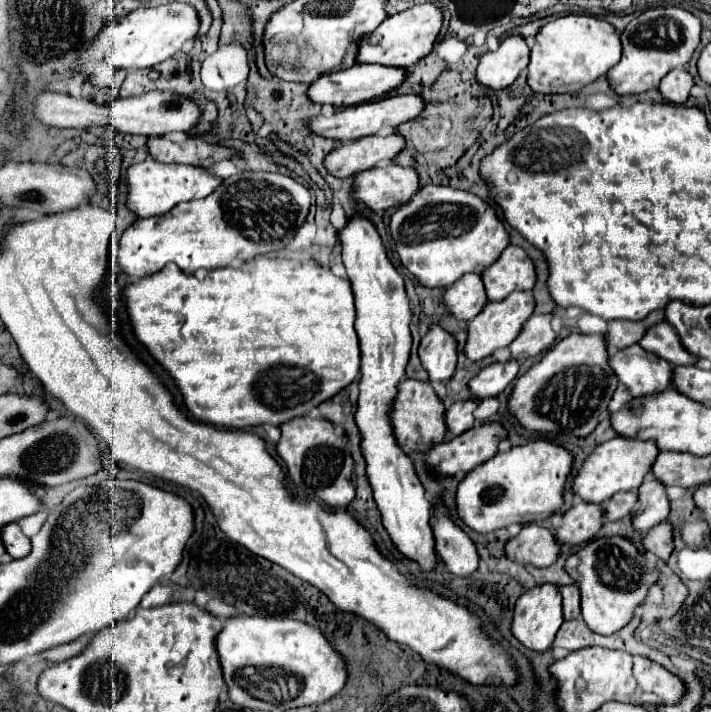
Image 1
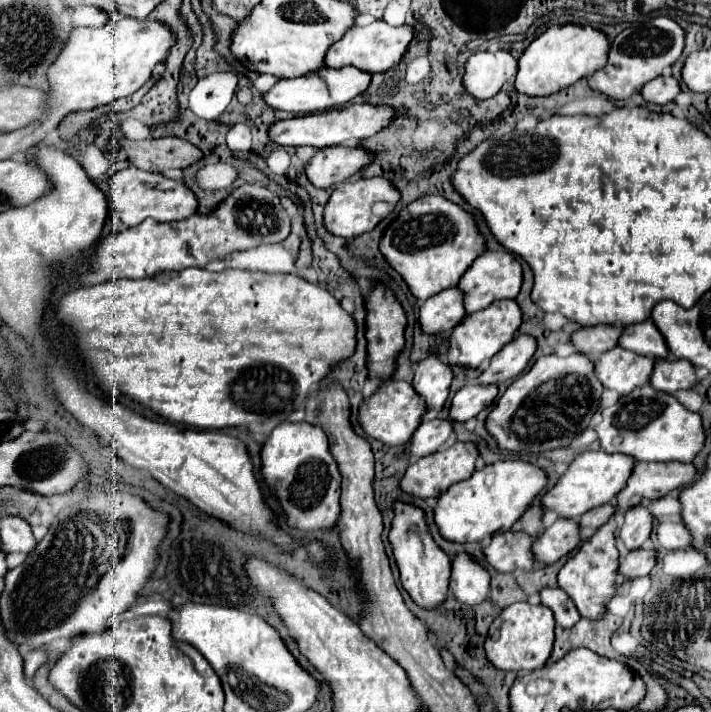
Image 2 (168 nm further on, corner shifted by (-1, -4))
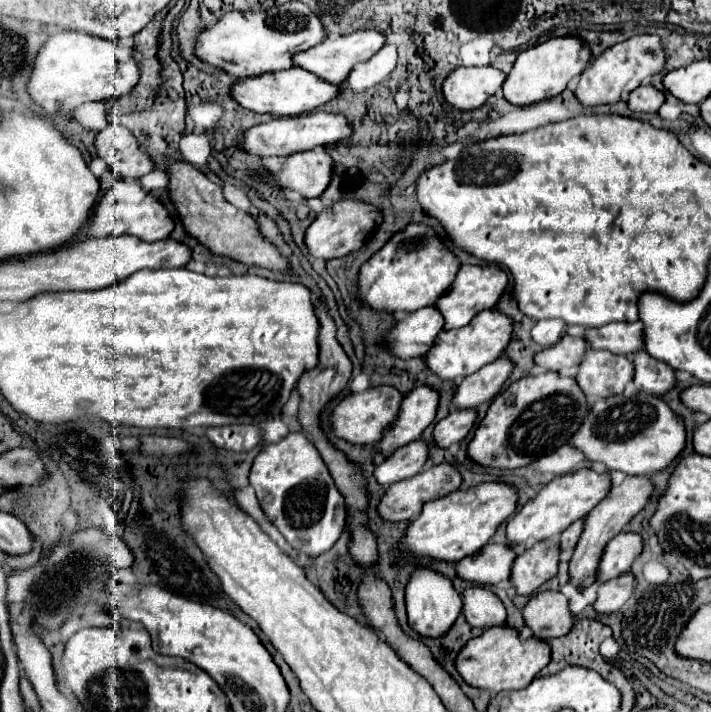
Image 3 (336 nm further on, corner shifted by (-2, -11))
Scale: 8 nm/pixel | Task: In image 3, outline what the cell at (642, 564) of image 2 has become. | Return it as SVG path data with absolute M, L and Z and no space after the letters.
M632 572L618 576L616 580L610 580L608 584L602 584L598 588L594 610L598 614L618 612L628 602L628 598L634 594L634 586L636 586L636 578L632 576Z

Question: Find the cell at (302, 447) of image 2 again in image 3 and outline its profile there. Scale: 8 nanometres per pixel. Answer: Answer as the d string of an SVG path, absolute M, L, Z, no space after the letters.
M292 432L284 440L276 444L264 444L258 456L254 458L252 470L250 470L250 486L256 490L256 498L260 502L260 508L264 510L266 518L280 530L280 534L286 538L286 542L308 556L320 556L322 552L330 550L336 540L340 538L344 524L346 524L346 504L344 496L338 492L320 452L316 446L306 438L302 432Z

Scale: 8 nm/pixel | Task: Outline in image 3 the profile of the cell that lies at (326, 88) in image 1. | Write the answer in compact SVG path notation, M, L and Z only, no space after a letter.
M290 68L290 70L280 70L272 74L260 74L260 76L250 76L234 82L230 86L230 96L236 100L242 108L248 108L258 114L270 114L274 118L284 118L284 116L300 116L316 110L318 106L330 102L338 94L338 88L328 84L326 80L320 80L318 76L312 76L312 72L300 70L300 68Z

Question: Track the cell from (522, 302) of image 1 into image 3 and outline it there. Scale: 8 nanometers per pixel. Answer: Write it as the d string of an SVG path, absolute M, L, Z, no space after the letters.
M484 310L468 326L440 332L440 336L436 336L434 340L434 346L426 354L426 366L442 380L464 378L500 358L510 342L510 334L512 334L512 320L506 314L500 314L496 310Z

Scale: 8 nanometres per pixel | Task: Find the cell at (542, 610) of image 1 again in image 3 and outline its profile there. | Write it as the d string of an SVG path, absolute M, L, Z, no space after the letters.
M494 626L484 630L482 636L468 640L456 656L454 664L466 684L470 684L472 688L488 690L490 694L498 694L502 690L522 690L548 664L548 660L550 652L542 640L530 638L526 642L520 642L518 632L514 628Z

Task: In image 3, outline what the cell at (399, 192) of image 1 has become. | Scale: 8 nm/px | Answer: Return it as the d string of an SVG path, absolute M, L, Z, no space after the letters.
M336 202L330 210L324 210L316 216L316 220L306 228L304 232L304 242L310 250L312 256L316 258L324 258L324 260L330 260L330 258L342 258L354 250L358 250L366 238L370 236L370 232L374 230L376 224L380 224L380 212L374 208L374 206L368 206L368 204L360 204L360 202Z

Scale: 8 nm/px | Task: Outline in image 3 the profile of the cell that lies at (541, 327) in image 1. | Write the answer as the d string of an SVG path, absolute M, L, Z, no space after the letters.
M502 356L496 362L480 368L478 372L464 376L462 382L456 386L454 396L452 396L452 406L456 408L476 408L486 400L492 400L506 378L510 376L514 364Z

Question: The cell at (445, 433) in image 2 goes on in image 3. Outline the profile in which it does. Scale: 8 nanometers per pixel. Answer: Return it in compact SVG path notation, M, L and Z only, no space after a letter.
M416 440L404 448L398 448L392 456L388 456L376 470L374 478L380 486L390 486L404 478L416 476L422 472L424 462L428 460L428 448L422 440Z

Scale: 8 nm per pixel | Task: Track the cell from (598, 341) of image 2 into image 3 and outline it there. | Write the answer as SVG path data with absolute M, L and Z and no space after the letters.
M564 336L556 346L538 352L534 356L534 364L550 372L557 372L561 376L575 376L578 372L578 364L586 350L588 344L584 338Z

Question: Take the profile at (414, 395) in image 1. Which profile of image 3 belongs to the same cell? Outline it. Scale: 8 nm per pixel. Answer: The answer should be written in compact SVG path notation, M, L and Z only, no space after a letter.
M374 386L364 392L350 392L344 396L330 414L330 428L336 438L348 440L350 444L376 444L376 440L384 434L388 424L396 418L396 412L400 410L400 400L404 396L392 388L392 386Z

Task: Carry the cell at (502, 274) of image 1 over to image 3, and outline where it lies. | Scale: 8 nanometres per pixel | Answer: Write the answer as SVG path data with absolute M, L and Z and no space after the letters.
M466 264L458 270L456 274L456 280L452 282L450 290L446 290L438 300L436 300L436 308L438 312L442 312L442 318L444 318L444 330L454 330L454 328L462 328L466 326L478 312L482 310L488 310L488 308L494 308L500 294L504 292L508 284L508 274L496 266L496 264Z

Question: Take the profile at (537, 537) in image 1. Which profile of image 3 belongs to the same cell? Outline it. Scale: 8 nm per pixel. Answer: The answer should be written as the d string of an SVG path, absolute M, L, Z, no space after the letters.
M488 542L476 554L470 554L456 562L456 574L472 584L498 584L508 580L514 558L516 554L510 546Z

